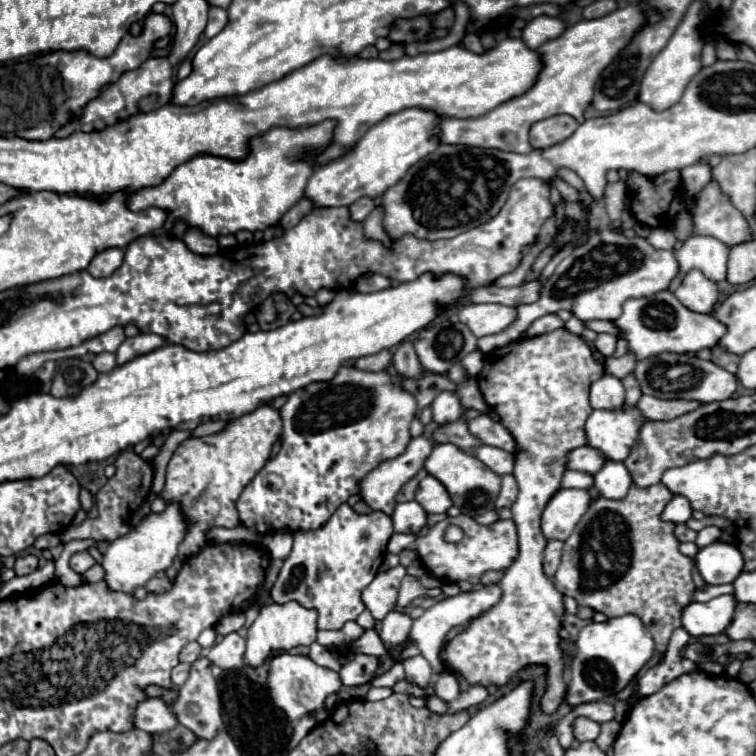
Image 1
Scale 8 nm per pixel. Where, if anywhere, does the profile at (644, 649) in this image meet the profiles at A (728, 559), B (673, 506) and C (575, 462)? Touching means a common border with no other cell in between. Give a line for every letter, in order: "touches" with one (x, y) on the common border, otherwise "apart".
A: apart
B: apart
C: apart

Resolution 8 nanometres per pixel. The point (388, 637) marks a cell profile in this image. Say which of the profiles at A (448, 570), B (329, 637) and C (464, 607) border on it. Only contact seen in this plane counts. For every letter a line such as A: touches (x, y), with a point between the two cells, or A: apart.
A: apart
B: apart
C: touches (410, 628)

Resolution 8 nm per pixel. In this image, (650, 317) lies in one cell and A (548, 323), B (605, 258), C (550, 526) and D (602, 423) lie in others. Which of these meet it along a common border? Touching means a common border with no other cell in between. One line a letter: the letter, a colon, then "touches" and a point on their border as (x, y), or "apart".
A: apart
B: touches (636, 297)
C: apart
D: apart

